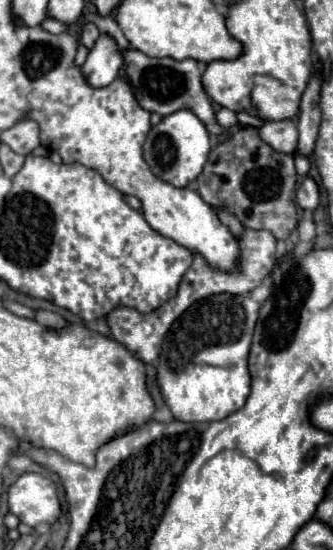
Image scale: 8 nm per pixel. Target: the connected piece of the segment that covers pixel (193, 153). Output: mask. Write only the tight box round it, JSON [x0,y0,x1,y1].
[143,110,211,188]

